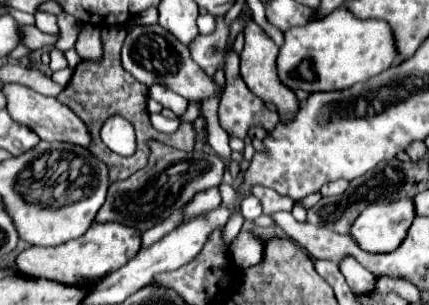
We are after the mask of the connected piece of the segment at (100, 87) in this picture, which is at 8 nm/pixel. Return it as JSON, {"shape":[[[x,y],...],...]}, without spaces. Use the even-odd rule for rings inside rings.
{"shape":[[[111,26],[111,28],[105,28],[101,32],[101,40],[103,40],[103,58],[99,62],[87,62],[83,60],[75,72],[73,72],[73,78],[69,82],[67,88],[63,88],[63,92],[57,96],[65,106],[69,106],[75,114],[81,116],[81,120],[87,124],[91,136],[93,136],[93,144],[91,144],[91,152],[95,156],[99,156],[99,160],[105,160],[107,168],[109,168],[109,178],[111,182],[117,182],[117,180],[123,180],[123,178],[129,178],[131,174],[135,174],[137,170],[145,168],[147,166],[147,158],[149,158],[149,148],[147,148],[147,140],[149,138],[157,138],[165,144],[171,144],[173,148],[179,148],[179,150],[185,150],[185,152],[191,152],[193,146],[195,146],[195,132],[193,132],[193,126],[191,124],[183,124],[177,132],[173,134],[163,134],[163,132],[157,132],[153,126],[151,126],[151,120],[149,120],[149,112],[145,108],[145,100],[147,100],[147,86],[145,84],[139,84],[123,66],[121,66],[121,44],[123,44],[123,36],[125,36],[125,30],[123,28],[117,28],[117,26]],[[111,116],[121,116],[125,120],[129,120],[135,128],[135,136],[137,136],[137,150],[135,154],[131,156],[119,156],[115,152],[111,152],[101,136],[99,136],[99,130],[101,126],[105,124],[107,118]]]}

